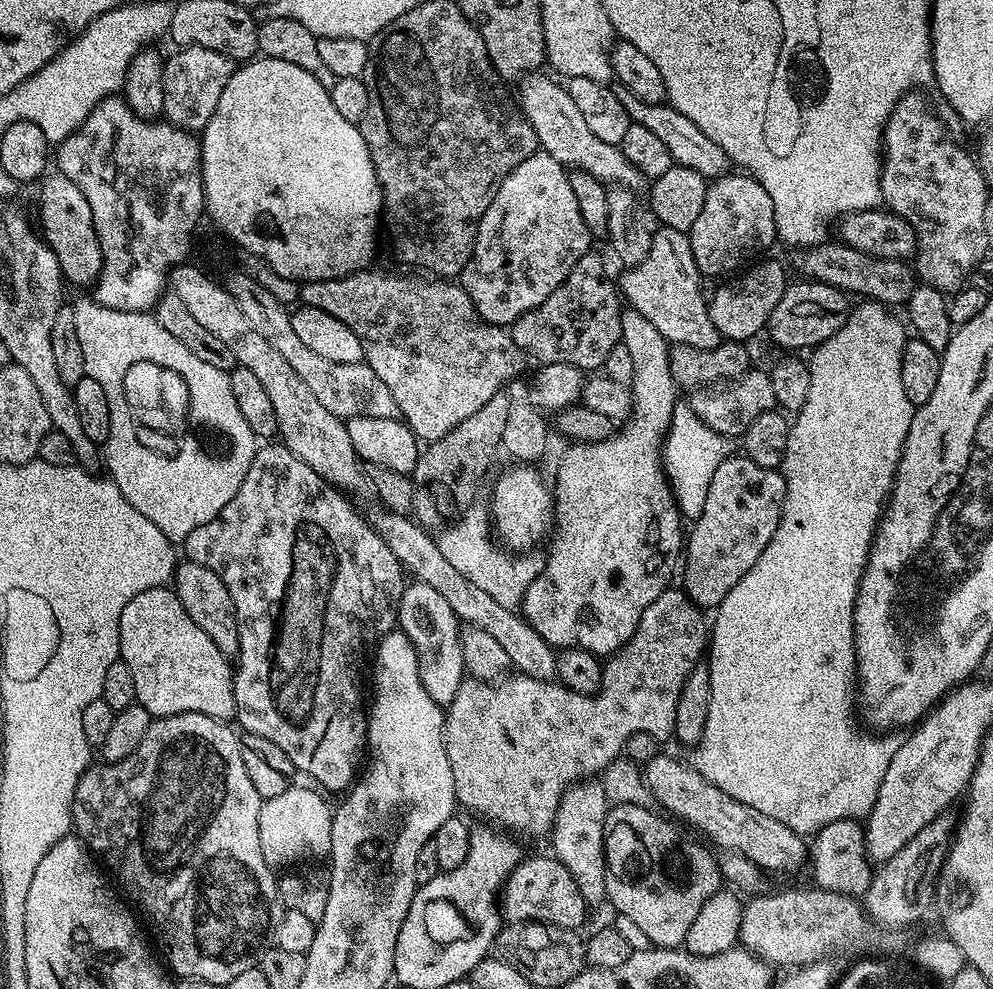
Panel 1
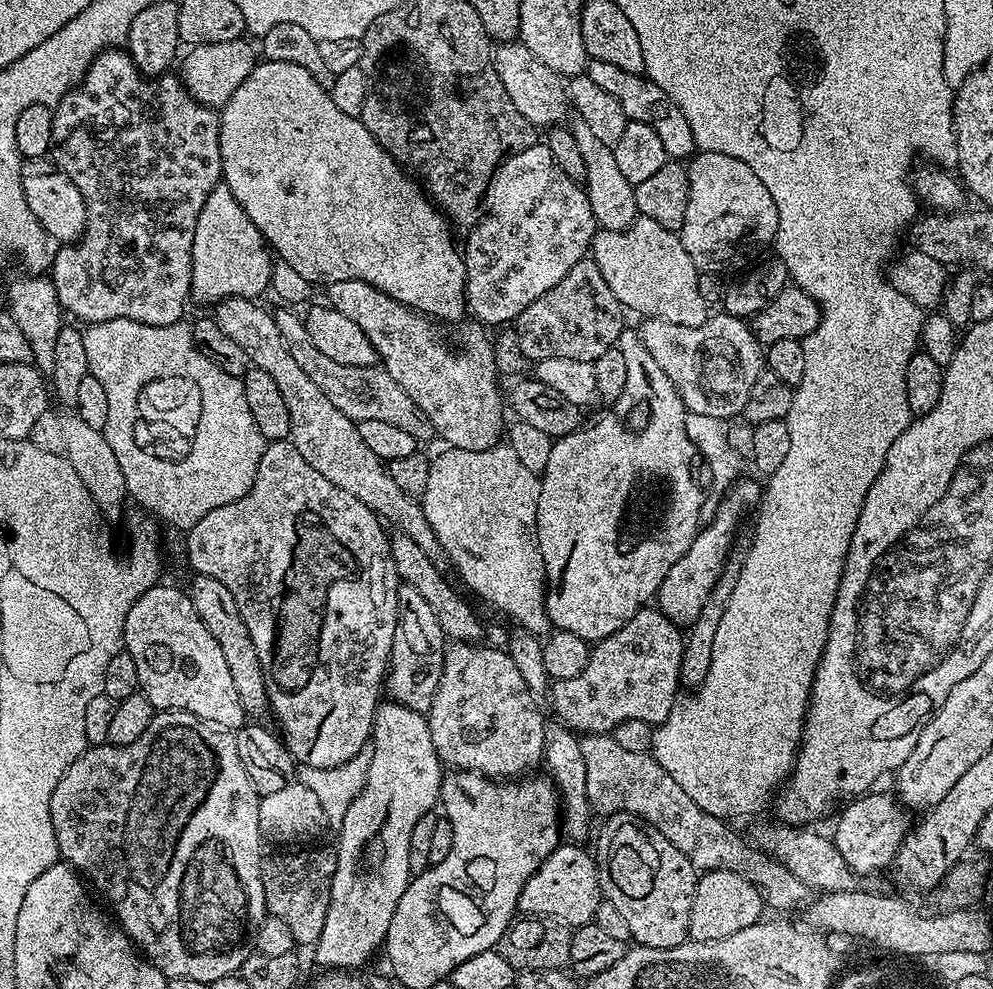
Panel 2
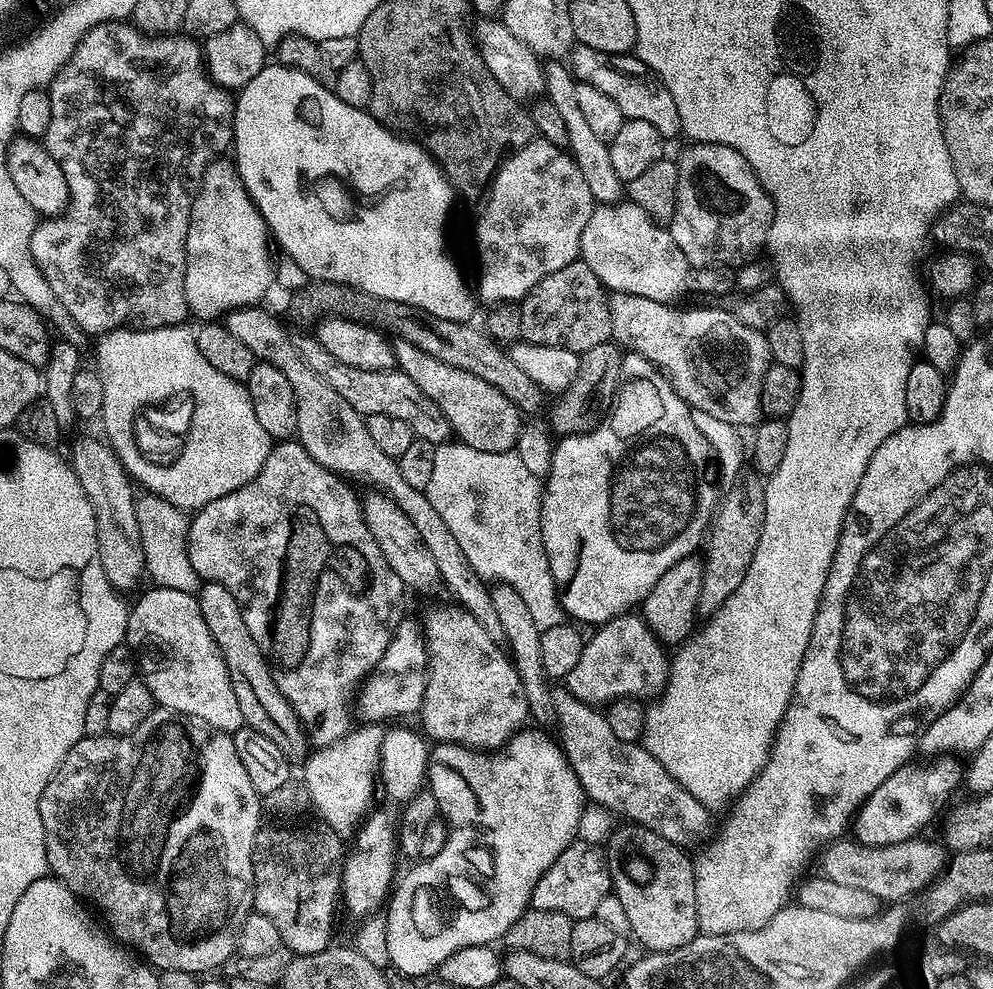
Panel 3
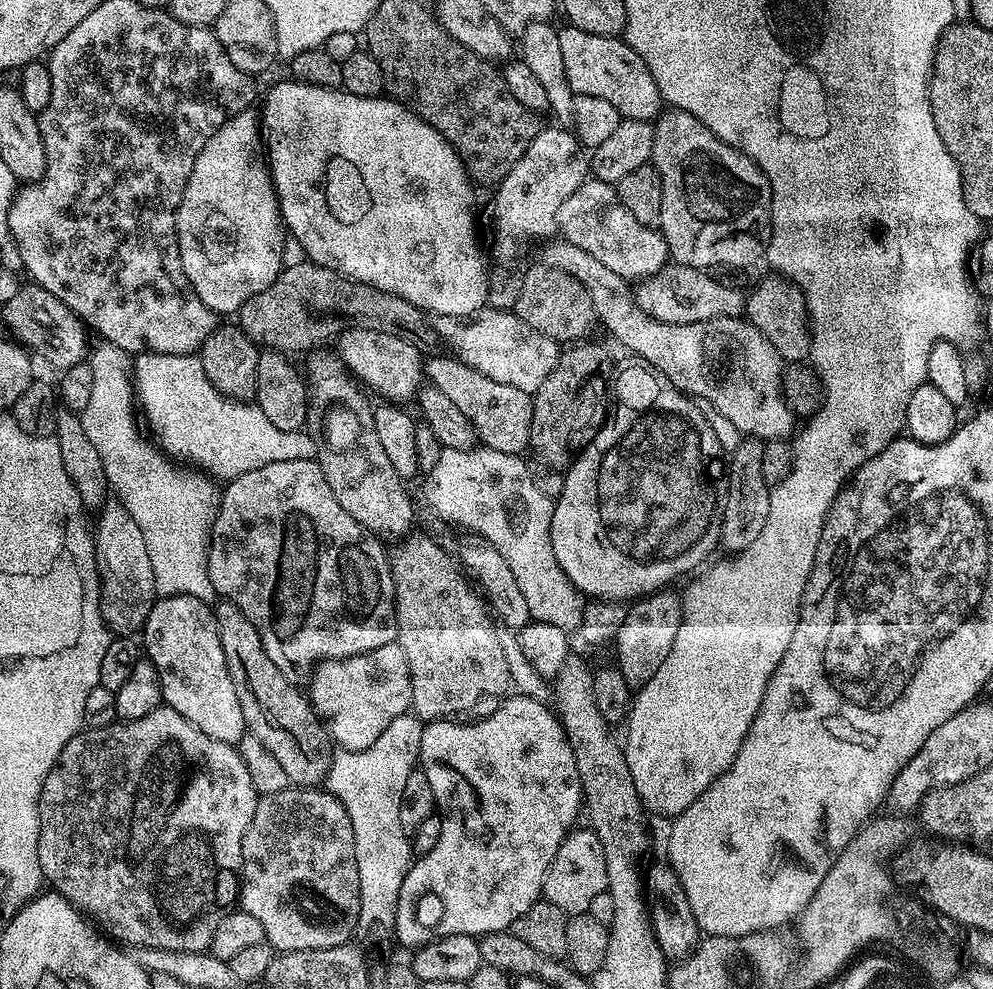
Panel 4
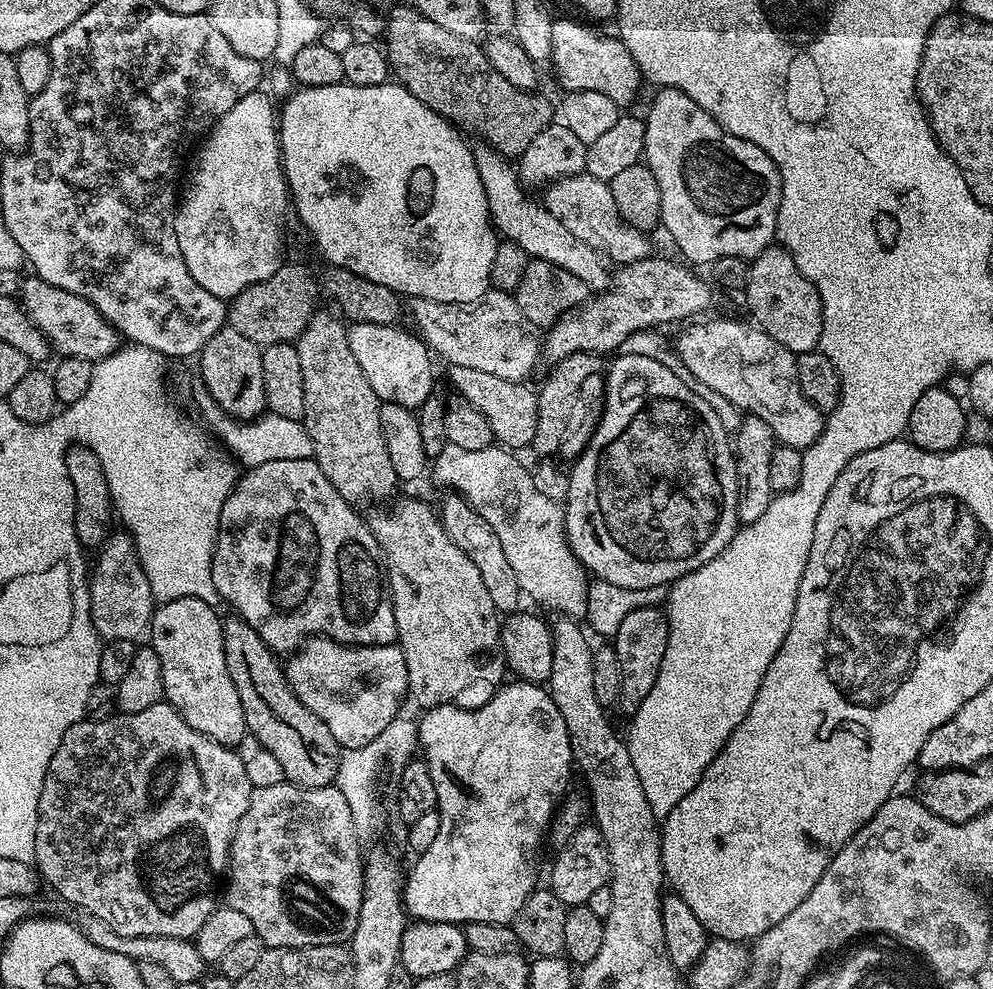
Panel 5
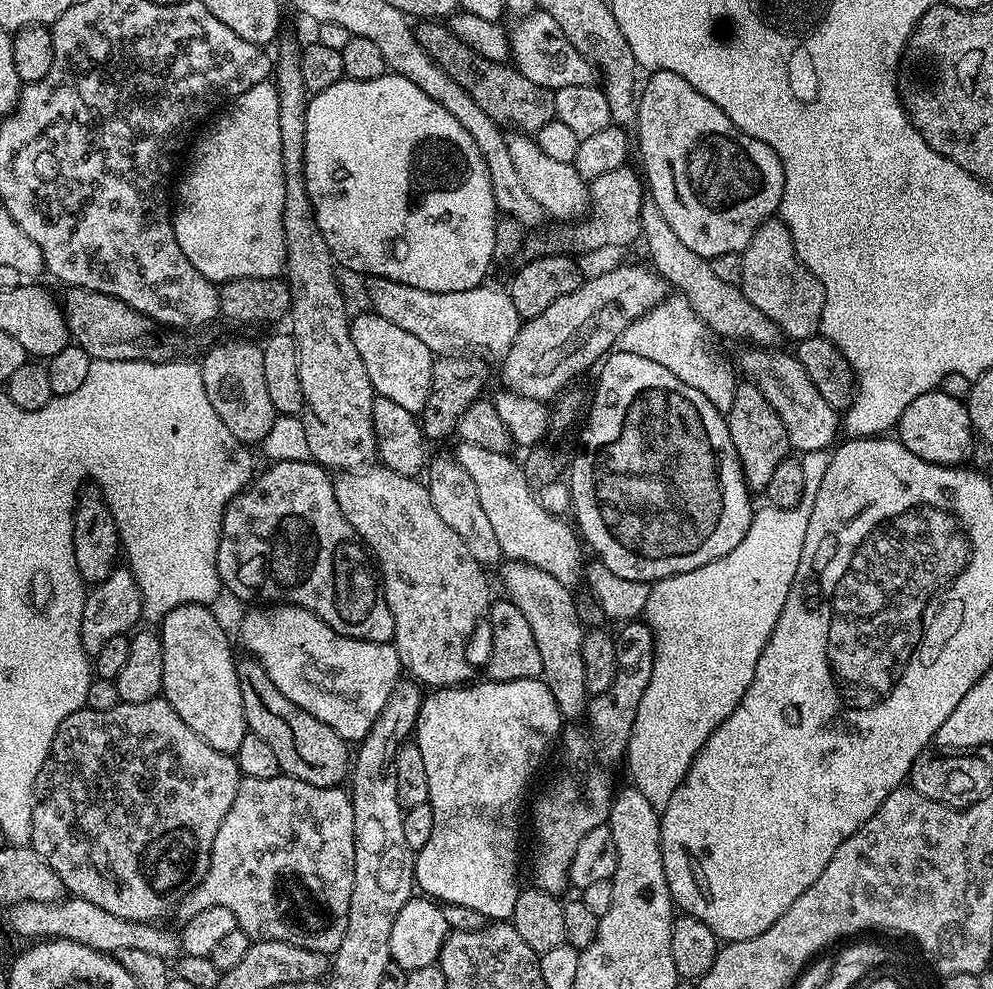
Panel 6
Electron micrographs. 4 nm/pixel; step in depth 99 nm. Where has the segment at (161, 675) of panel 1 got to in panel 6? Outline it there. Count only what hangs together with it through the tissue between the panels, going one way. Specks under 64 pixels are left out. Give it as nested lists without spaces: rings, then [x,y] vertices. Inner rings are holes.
[[[183,604],[170,614],[166,614],[164,619],[159,621],[158,635],[162,642],[162,682],[164,690],[163,699],[168,701],[168,705],[214,750],[235,754],[238,746],[242,746],[242,738],[249,731],[246,722],[246,714],[242,706],[242,690],[238,682],[236,673],[237,657],[232,656],[232,644],[228,641],[228,636],[224,633],[224,628],[220,625],[218,617],[212,613],[211,607],[202,604]]]

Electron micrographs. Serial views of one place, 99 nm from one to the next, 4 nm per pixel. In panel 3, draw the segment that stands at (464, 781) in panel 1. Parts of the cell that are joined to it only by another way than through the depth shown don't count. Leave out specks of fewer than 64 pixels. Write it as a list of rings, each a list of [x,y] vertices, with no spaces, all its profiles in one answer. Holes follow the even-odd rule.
[[[455,602],[447,603],[441,608],[430,609],[422,619],[424,643],[428,647],[428,685],[418,713],[419,727],[423,735],[432,742],[494,750],[529,719],[522,678],[518,678],[518,670],[513,666],[509,653],[501,645],[495,644],[490,634],[482,630],[482,626],[478,626],[478,618],[474,618],[474,614]],[[643,615],[615,616],[613,620],[607,620],[605,624],[599,625],[593,632],[596,633],[592,637],[589,635],[584,641],[582,655],[578,658],[578,666],[574,666],[574,670],[570,670],[570,674],[566,677],[568,691],[588,704],[604,706],[622,696],[644,698],[647,692],[656,694],[663,689],[665,681],[668,680],[670,656],[669,653],[664,653],[667,652],[665,645],[661,644],[648,629],[648,623],[645,622]]]

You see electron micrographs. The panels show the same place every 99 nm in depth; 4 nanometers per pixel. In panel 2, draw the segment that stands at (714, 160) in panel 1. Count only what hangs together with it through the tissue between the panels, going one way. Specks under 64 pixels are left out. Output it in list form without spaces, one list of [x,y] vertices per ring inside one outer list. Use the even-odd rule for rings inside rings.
[[[589,59],[586,75],[590,82],[595,82],[602,90],[606,90],[606,94],[612,95],[618,101],[622,110],[626,110],[629,120],[637,120],[650,126],[650,130],[658,134],[662,147],[673,161],[687,161],[697,151],[694,134],[690,134],[690,122],[686,122],[686,114],[682,114],[682,110],[678,110],[678,106],[670,102],[666,90],[649,80],[647,75],[622,70],[622,66],[614,66],[614,62],[594,59]]]

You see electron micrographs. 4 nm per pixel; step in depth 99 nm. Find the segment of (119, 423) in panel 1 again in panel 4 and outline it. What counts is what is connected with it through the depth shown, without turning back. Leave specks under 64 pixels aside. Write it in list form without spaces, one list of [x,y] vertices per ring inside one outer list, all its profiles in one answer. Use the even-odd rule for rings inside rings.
[[[149,351],[139,353],[134,360],[134,396],[139,407],[140,404],[142,406],[142,416],[152,416],[149,424],[156,424],[152,432],[160,432],[160,436],[164,436],[164,444],[172,448],[172,458],[184,459],[185,465],[217,481],[233,480],[250,470],[258,470],[258,466],[270,466],[270,462],[316,458],[316,443],[307,430],[278,430],[278,426],[273,426],[267,420],[266,414],[262,414],[255,402],[236,400],[233,396],[221,393],[206,376],[206,370],[202,370],[199,355]]]

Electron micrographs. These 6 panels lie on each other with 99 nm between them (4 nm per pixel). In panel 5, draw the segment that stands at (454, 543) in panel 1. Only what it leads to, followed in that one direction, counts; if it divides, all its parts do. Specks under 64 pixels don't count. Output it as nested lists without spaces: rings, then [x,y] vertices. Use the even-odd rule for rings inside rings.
[[[448,443],[434,458],[430,472],[436,475],[440,484],[453,484],[455,491],[463,496],[476,512],[498,534],[498,542],[502,542],[502,550],[506,553],[506,559],[510,566],[514,566],[514,574],[520,579],[520,591],[538,603],[544,604],[549,600],[552,604],[564,608],[563,615],[577,622],[583,621],[587,614],[587,592],[590,583],[589,573],[586,571],[580,559],[572,553],[568,544],[568,538],[564,534],[565,509],[557,501],[546,498],[534,486],[534,478],[531,471],[523,468],[512,456],[513,453],[504,446],[491,446],[482,450],[464,450],[452,443]]]

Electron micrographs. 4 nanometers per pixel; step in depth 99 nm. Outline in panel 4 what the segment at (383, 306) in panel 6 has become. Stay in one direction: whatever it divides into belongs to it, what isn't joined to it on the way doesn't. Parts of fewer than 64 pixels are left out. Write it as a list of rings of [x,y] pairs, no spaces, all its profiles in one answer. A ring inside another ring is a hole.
[[[485,306],[471,317],[470,322],[461,324],[464,324],[461,328],[446,332],[447,341],[449,338],[455,345],[459,359],[486,374],[486,378],[506,382],[506,386],[518,386],[518,390],[529,394],[535,393],[549,377],[562,353],[557,341],[546,338],[546,334],[538,334],[538,330],[530,330],[515,311]]]

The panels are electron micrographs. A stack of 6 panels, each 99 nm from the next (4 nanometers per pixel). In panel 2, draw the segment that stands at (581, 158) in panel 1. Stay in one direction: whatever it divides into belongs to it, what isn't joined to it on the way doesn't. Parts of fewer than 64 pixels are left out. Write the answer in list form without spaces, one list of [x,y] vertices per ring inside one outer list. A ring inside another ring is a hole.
[[[500,42],[495,45],[492,61],[510,102],[518,109],[518,114],[526,118],[537,129],[544,130],[549,126],[561,123],[564,115],[569,115],[568,89],[560,73],[550,70],[546,62],[541,62],[526,45],[519,42]]]

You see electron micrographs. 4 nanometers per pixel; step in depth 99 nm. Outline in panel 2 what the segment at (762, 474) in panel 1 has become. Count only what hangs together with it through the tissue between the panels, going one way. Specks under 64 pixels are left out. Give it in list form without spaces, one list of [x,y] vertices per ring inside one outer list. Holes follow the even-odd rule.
[[[737,479],[719,497],[719,504],[716,512],[713,514],[712,520],[705,523],[700,531],[696,533],[690,550],[686,550],[686,554],[682,554],[682,558],[678,558],[678,562],[674,562],[674,566],[670,566],[670,570],[666,570],[666,578],[662,578],[662,586],[656,591],[654,604],[655,607],[659,608],[661,614],[666,618],[670,618],[670,622],[676,624],[677,628],[681,630],[687,629],[698,618],[698,614],[702,614],[702,606],[706,606],[706,598],[710,598],[710,594],[714,590],[718,578],[724,572],[725,564],[730,559],[730,553],[728,551],[732,548],[732,539],[736,536],[736,527],[740,524],[740,515],[747,508],[755,509],[762,499],[762,484],[759,479],[756,480]]]

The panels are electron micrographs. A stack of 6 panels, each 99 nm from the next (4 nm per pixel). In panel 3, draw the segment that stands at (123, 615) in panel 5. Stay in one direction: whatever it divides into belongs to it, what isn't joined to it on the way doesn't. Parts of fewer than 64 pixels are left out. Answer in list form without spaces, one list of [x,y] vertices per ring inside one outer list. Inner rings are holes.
[[[84,436],[73,444],[70,463],[96,515],[98,554],[102,558],[102,570],[106,578],[117,593],[125,594],[136,587],[139,589],[140,579],[143,581],[146,576],[146,565],[136,513],[138,496],[132,493],[132,477],[122,466],[116,451],[108,447],[103,439],[95,440],[92,436]]]

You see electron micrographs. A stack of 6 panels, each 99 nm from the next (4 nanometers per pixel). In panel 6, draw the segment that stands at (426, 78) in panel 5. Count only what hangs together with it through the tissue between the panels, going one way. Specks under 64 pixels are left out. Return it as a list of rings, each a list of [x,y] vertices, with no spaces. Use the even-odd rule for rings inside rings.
[[[443,23],[421,24],[424,25],[416,28],[416,36],[428,51],[432,63],[439,66],[451,80],[458,82],[458,86],[462,86],[462,90],[466,90],[466,94],[470,94],[470,98],[474,98],[474,102],[486,110],[489,118],[504,126],[513,124],[513,129],[527,134],[535,134],[542,130],[542,126],[546,126],[546,122],[556,119],[556,93],[553,89],[530,82],[530,78],[523,76],[519,68],[511,63],[482,58],[482,54],[462,42]]]

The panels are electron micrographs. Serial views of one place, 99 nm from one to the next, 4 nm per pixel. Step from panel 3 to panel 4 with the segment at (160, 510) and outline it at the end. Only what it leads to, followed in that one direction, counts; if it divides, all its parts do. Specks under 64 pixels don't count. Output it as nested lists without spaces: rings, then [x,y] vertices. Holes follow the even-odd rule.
[[[113,344],[97,345],[92,357],[90,352],[86,360],[90,370],[94,370],[94,391],[82,419],[90,442],[98,446],[107,483],[111,487],[113,484],[120,502],[134,514],[134,522],[142,526],[150,566],[154,566],[157,593],[215,601],[214,582],[210,582],[208,573],[208,542],[218,514],[221,489],[199,471],[175,468],[172,465],[175,463],[155,443],[140,437],[136,429],[137,415],[135,418],[132,414],[134,382],[130,377],[129,357]]]

